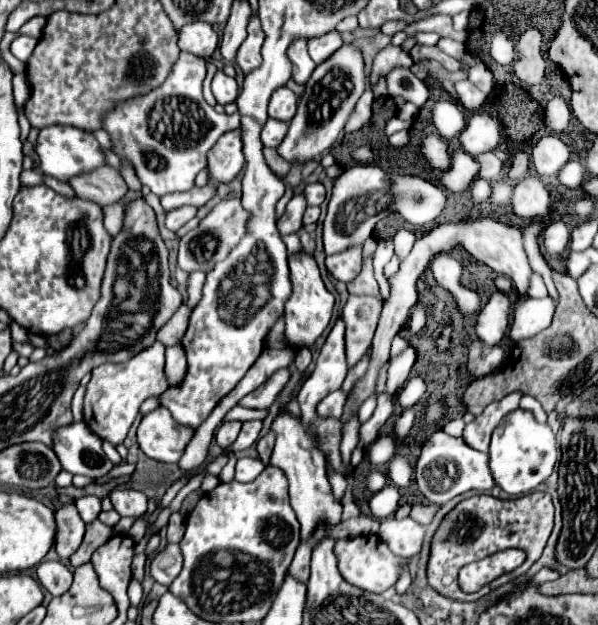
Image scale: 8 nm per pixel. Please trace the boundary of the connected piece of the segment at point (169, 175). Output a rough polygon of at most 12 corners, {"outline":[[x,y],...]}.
{"outline":[[181,52],[163,86],[105,118],[157,196],[191,190],[227,130]]}

